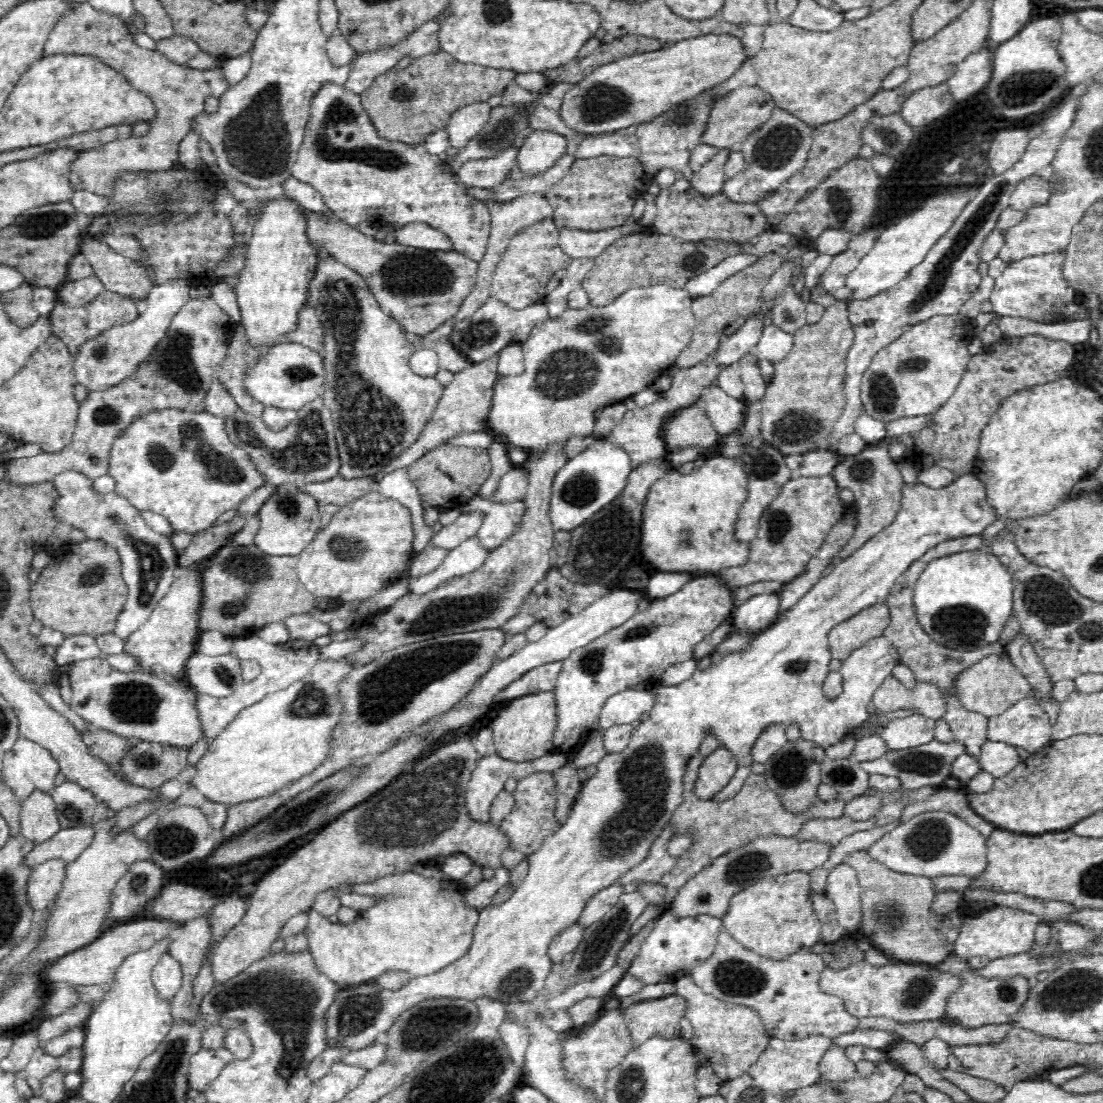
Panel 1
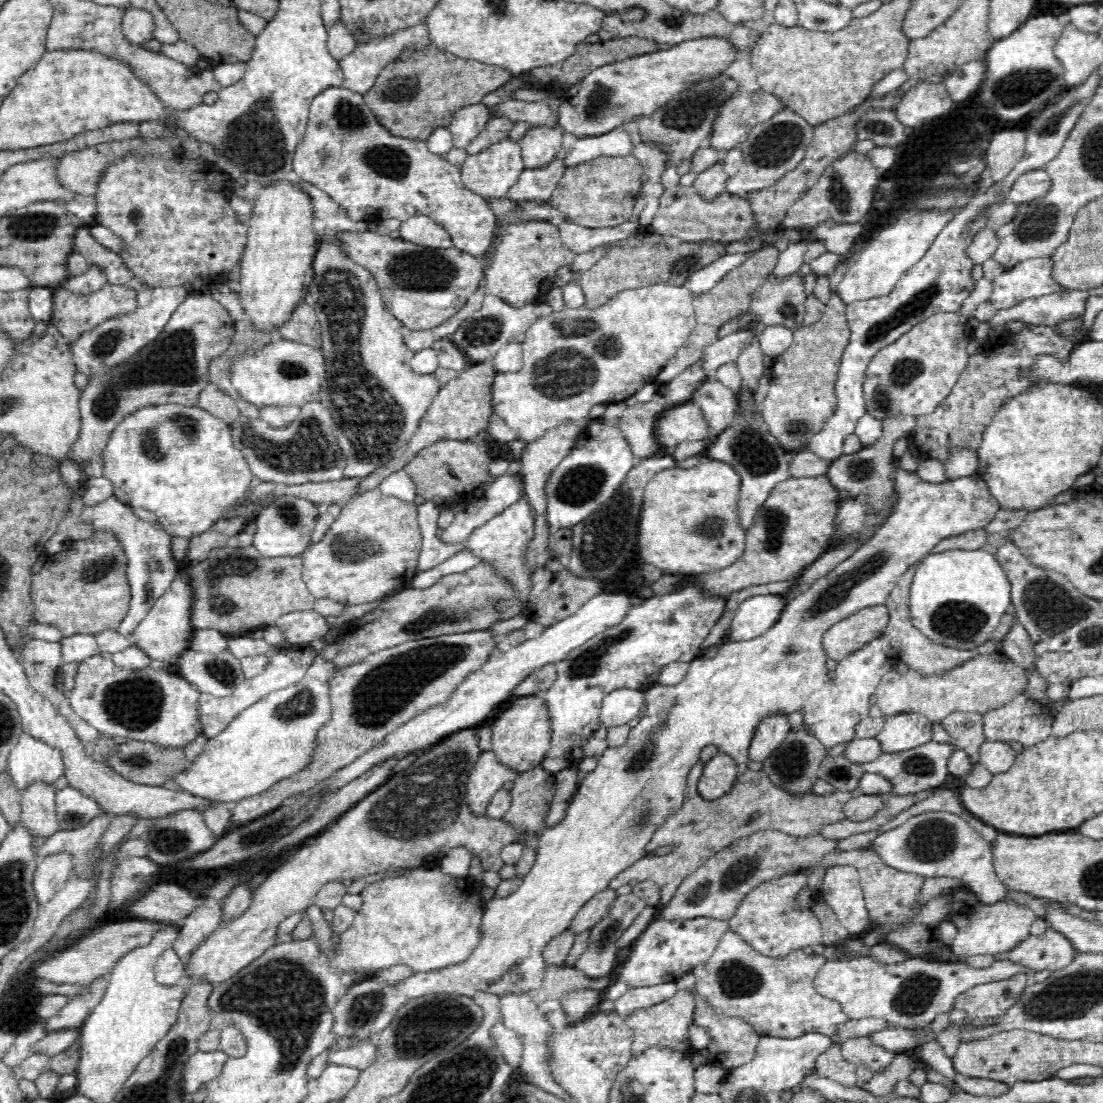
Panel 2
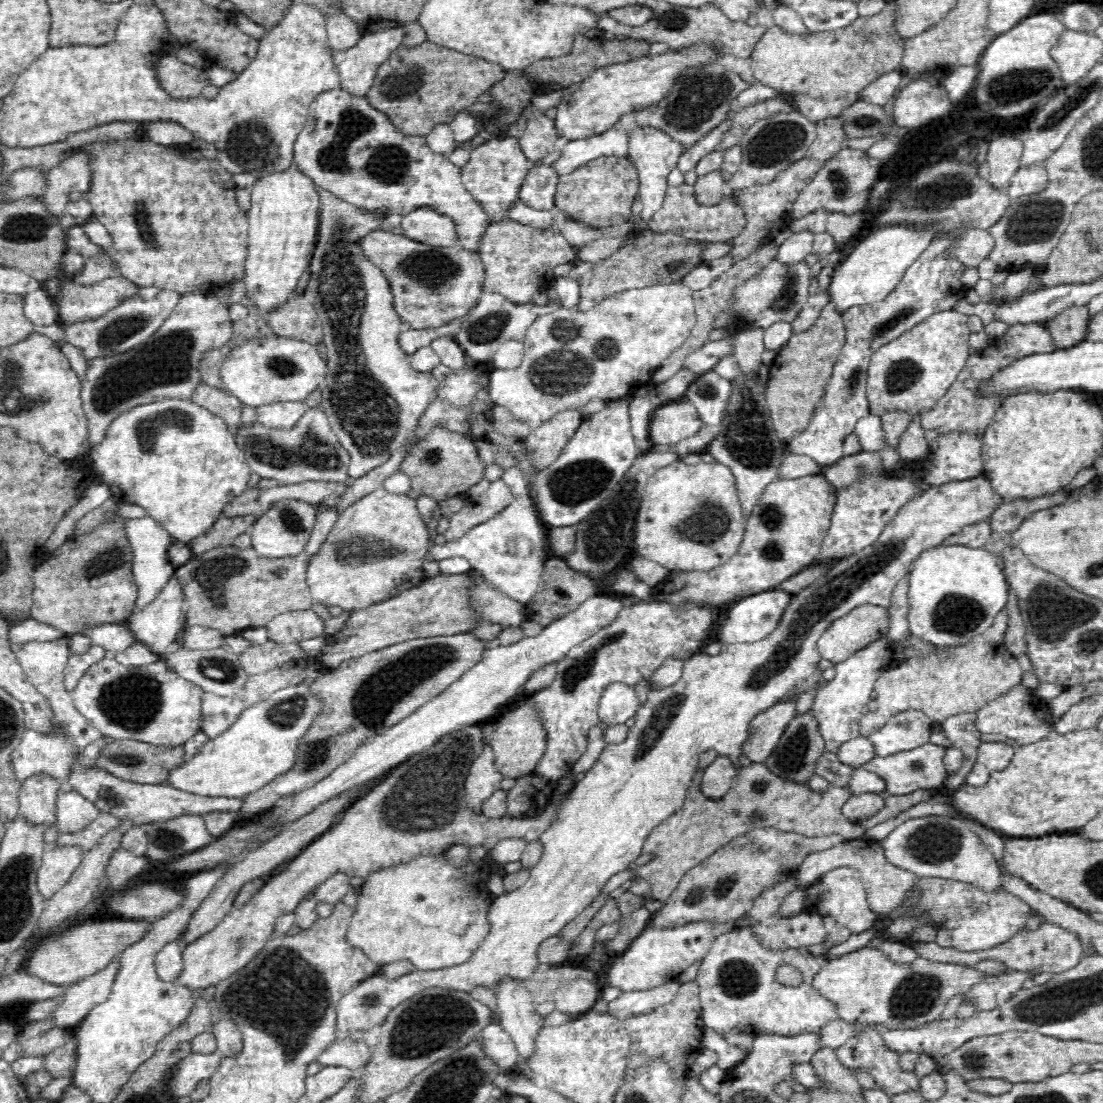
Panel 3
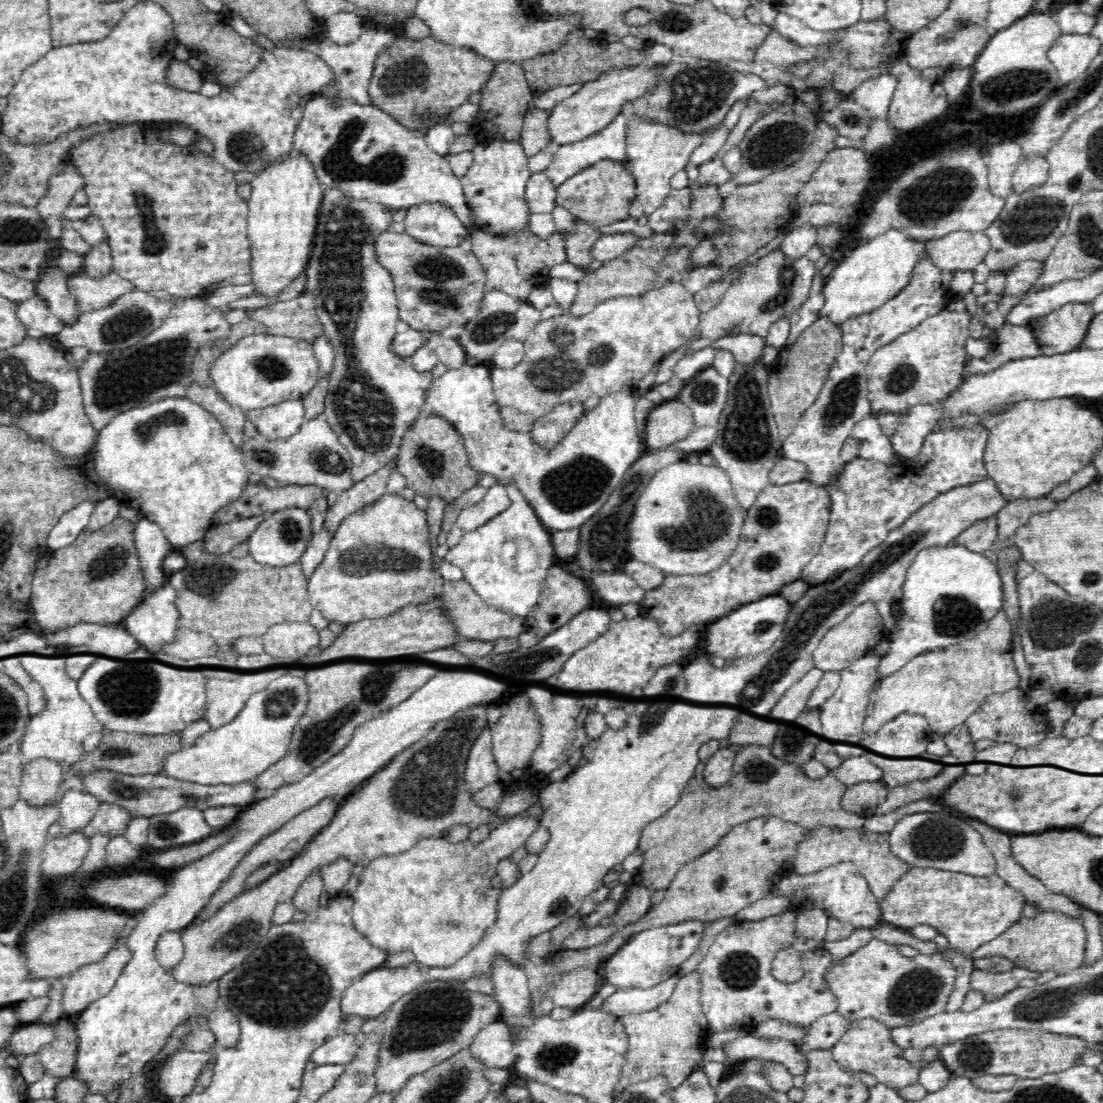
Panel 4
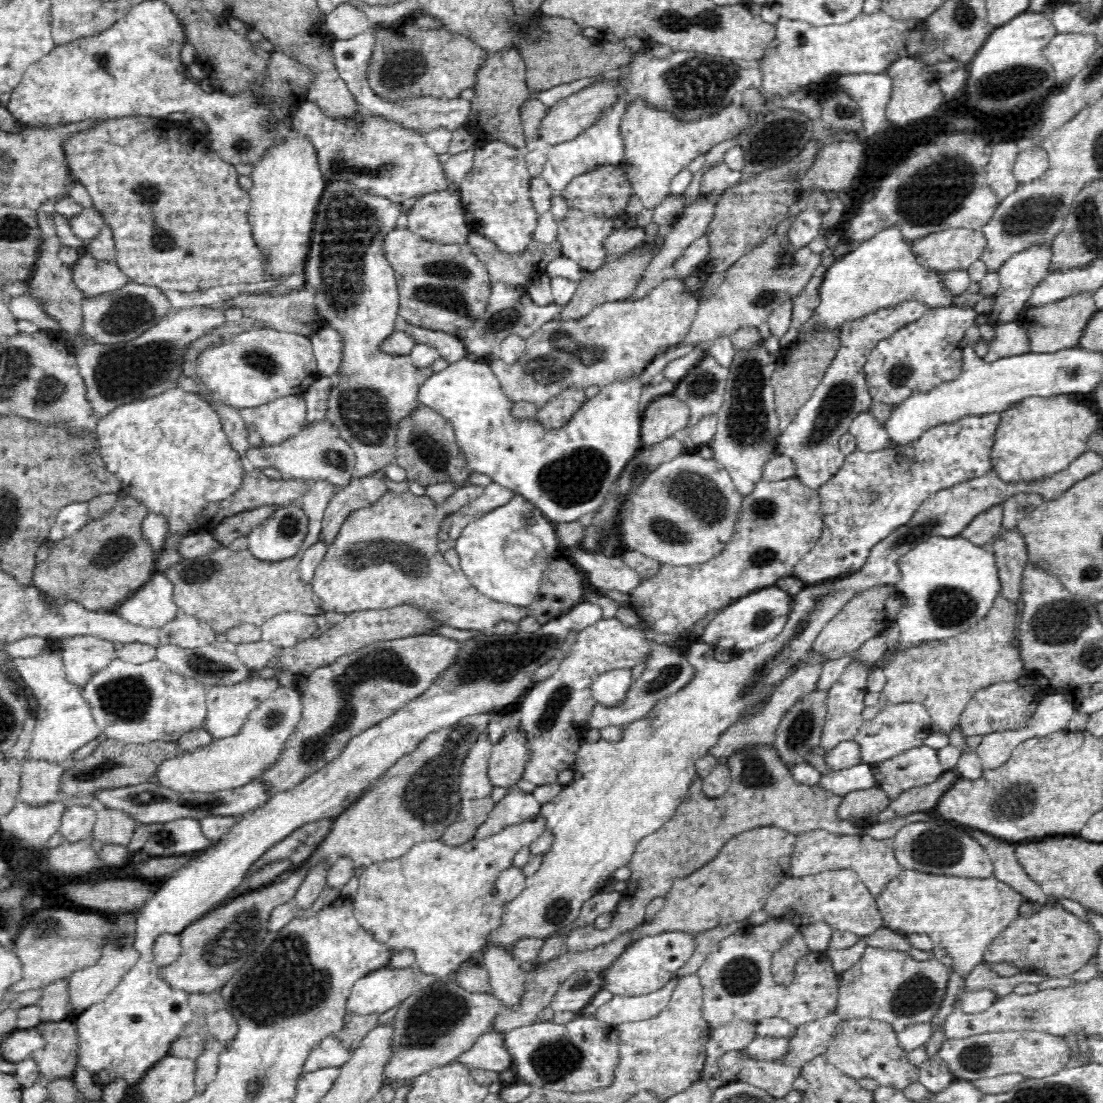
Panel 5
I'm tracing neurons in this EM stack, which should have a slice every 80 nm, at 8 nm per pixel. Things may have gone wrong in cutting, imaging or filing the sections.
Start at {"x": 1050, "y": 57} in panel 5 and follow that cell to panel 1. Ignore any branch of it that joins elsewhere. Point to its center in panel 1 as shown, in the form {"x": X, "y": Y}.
{"x": 1086, "y": 53}

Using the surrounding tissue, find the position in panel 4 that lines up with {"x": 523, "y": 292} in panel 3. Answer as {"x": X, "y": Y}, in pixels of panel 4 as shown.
{"x": 523, "y": 294}

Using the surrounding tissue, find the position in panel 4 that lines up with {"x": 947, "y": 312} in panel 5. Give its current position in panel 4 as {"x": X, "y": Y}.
{"x": 947, "y": 315}

